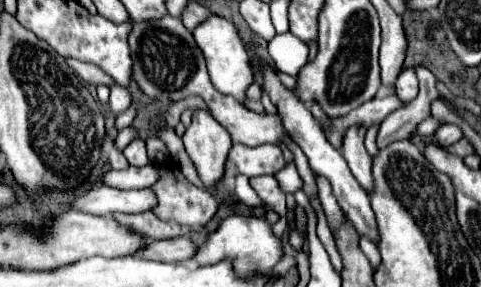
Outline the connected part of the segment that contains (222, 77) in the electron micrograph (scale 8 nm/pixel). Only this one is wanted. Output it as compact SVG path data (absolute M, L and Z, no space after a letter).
M209 17L199 27L195 27L193 37L195 37L199 49L205 55L207 69L209 69L209 75L211 75L211 81L213 81L215 89L225 93L225 95L233 95L235 99L243 101L245 99L245 91L253 83L253 71L251 71L247 49L243 45L241 37L239 37L239 29L227 19Z

